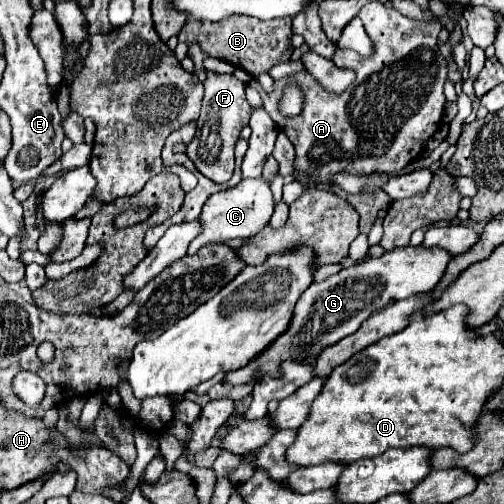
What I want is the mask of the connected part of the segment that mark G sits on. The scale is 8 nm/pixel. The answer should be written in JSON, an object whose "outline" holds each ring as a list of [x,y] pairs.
{"outline":[[[394,248],[390,252],[384,252],[380,258],[370,258],[366,262],[350,266],[348,270],[340,270],[324,282],[312,282],[308,290],[300,296],[286,332],[282,332],[264,352],[252,358],[246,366],[226,372],[224,382],[230,386],[242,386],[248,382],[256,384],[264,376],[282,376],[282,362],[286,360],[296,360],[300,364],[306,358],[316,358],[324,348],[354,334],[370,314],[384,308],[388,302],[430,292],[442,278],[442,272],[446,270],[450,258],[452,256],[442,248]]]}

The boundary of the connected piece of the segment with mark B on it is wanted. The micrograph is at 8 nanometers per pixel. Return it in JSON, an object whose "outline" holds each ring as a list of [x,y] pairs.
{"outline":[[[228,16],[218,22],[206,22],[206,20],[192,20],[188,18],[178,34],[178,46],[176,56],[182,60],[186,56],[186,50],[192,42],[198,42],[200,48],[214,58],[226,60],[242,70],[246,70],[252,76],[266,74],[272,66],[280,62],[288,62],[294,48],[292,48],[292,18],[274,18],[274,20],[258,20],[252,16]]]}

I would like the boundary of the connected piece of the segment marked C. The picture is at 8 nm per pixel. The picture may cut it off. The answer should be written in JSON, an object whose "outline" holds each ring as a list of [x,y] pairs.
{"outline":[[[256,178],[256,180],[240,180],[236,186],[216,192],[206,200],[202,206],[202,212],[198,216],[198,222],[202,226],[202,232],[190,242],[188,254],[196,254],[202,246],[206,244],[222,244],[234,238],[250,238],[256,236],[264,226],[268,226],[270,218],[274,212],[274,202],[272,202],[272,192],[266,180]]]}

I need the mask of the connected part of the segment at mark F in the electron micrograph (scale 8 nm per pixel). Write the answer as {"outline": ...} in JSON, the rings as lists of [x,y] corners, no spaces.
{"outline":[[[208,70],[204,80],[204,100],[202,112],[196,120],[198,128],[194,140],[188,146],[178,146],[180,152],[186,152],[196,168],[210,178],[212,182],[228,182],[234,172],[234,144],[244,126],[248,126],[252,116],[252,108],[246,100],[246,84],[238,80],[234,74],[218,74]]]}

